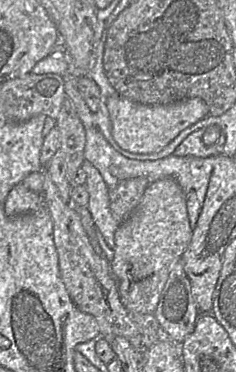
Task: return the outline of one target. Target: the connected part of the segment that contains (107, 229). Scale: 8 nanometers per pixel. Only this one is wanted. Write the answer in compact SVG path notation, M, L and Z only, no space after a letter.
M84 160L82 169L87 174L85 183L85 187L89 192L87 207L108 247L114 249L115 232L121 223L113 216L110 207L109 187L99 170L91 162Z

